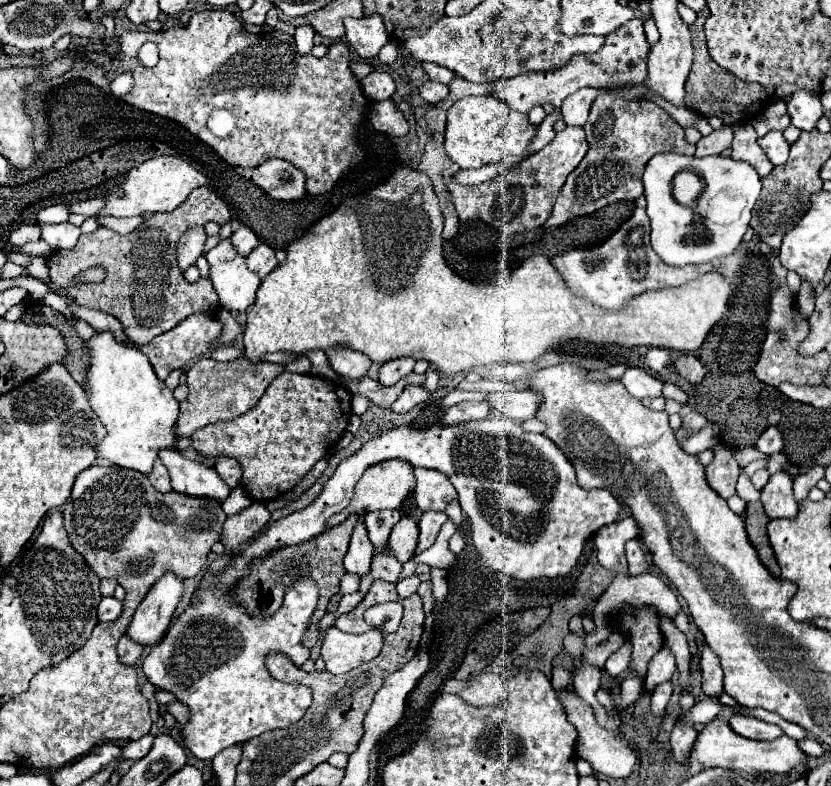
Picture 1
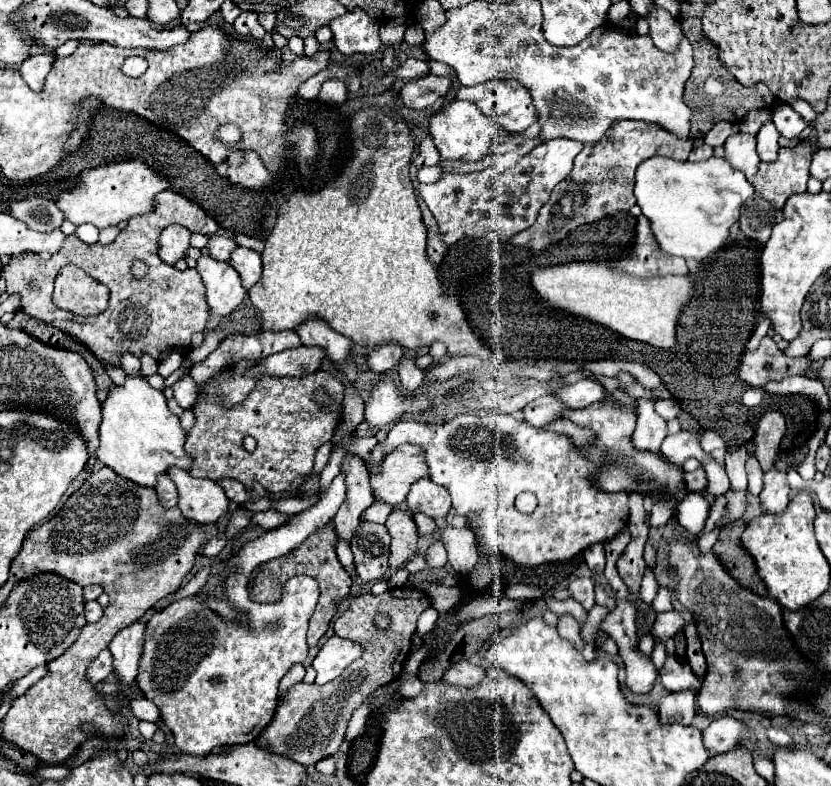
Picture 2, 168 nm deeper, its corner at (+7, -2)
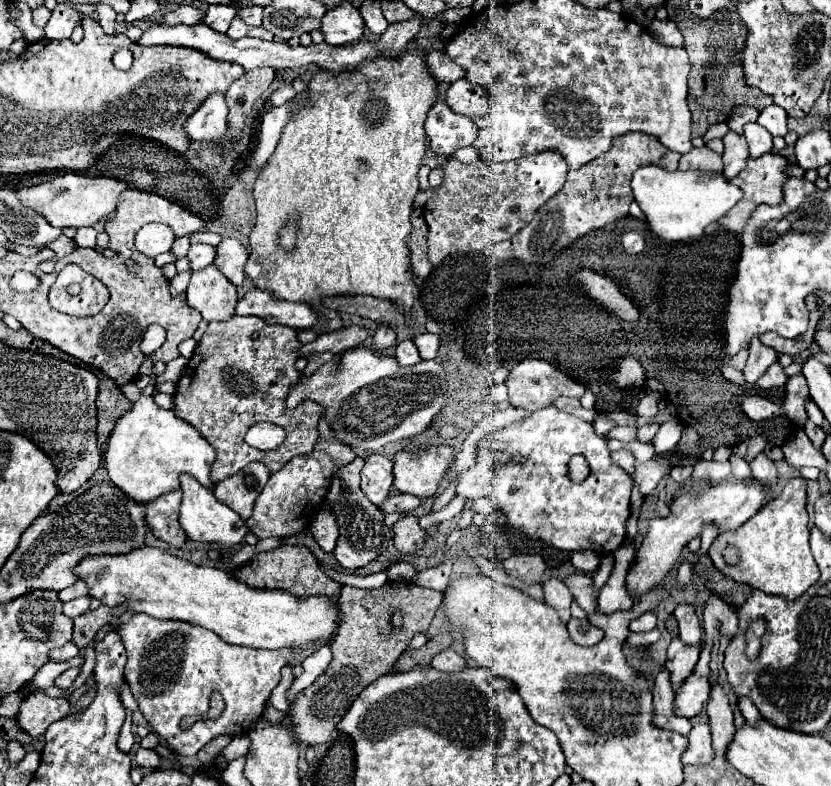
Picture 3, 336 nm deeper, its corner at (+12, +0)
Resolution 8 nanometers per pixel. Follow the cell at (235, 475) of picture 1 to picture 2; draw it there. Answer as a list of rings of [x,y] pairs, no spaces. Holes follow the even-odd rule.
[[[220,478],[218,484],[224,488],[226,496],[238,504],[244,504],[244,502],[250,502],[250,494],[248,494],[248,488],[238,482],[238,480],[232,480],[232,478]]]

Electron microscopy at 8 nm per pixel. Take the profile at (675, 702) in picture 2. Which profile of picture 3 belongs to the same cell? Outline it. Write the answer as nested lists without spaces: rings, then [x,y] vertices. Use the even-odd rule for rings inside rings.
[[[679,636],[671,640],[669,650],[667,650],[667,664],[665,664],[665,668],[671,674],[673,690],[679,688],[683,676],[693,672],[697,660],[699,660],[699,652],[701,652],[701,644],[693,644],[693,646],[685,644]]]

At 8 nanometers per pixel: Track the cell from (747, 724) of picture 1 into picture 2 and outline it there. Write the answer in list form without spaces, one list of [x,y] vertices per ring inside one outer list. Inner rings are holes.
[[[720,716],[714,718],[706,730],[702,730],[702,736],[706,748],[712,754],[720,754],[720,752],[734,750],[742,744],[742,730],[744,730],[744,722],[732,716]]]

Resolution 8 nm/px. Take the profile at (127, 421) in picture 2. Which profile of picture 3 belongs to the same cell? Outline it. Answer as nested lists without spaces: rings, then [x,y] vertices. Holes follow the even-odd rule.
[[[141,394],[141,398],[133,404],[133,410],[117,420],[117,426],[107,440],[107,452],[103,458],[105,458],[105,466],[107,466],[107,474],[109,474],[111,482],[119,490],[123,490],[125,496],[129,496],[129,500],[133,500],[137,504],[149,504],[149,502],[157,500],[159,496],[177,490],[179,476],[183,472],[195,476],[205,488],[209,488],[209,490],[215,488],[215,484],[211,482],[211,466],[217,458],[213,446],[191,424],[177,418],[173,414],[173,410],[159,408],[151,396]]]

